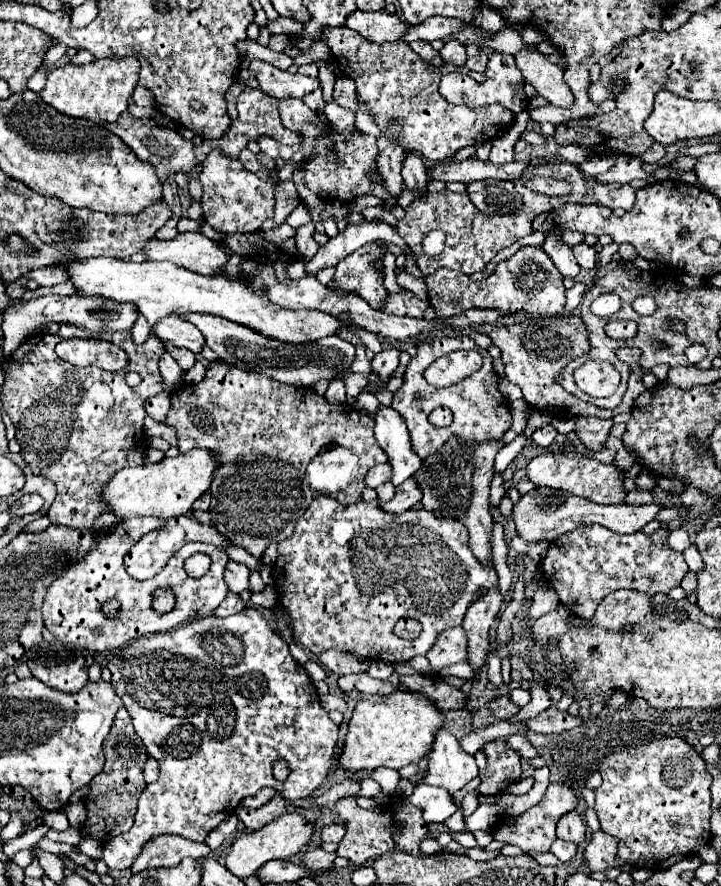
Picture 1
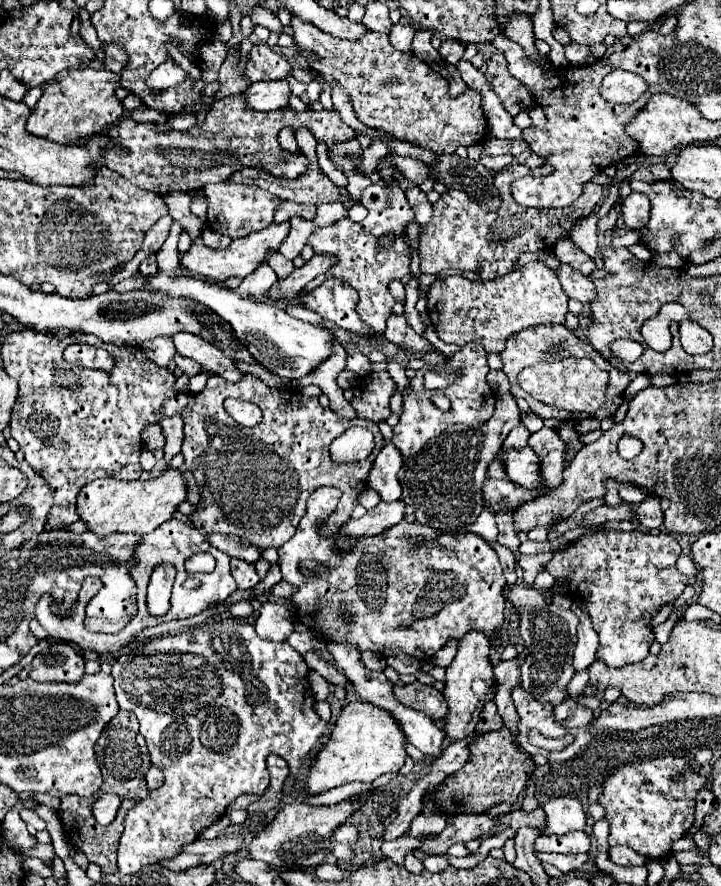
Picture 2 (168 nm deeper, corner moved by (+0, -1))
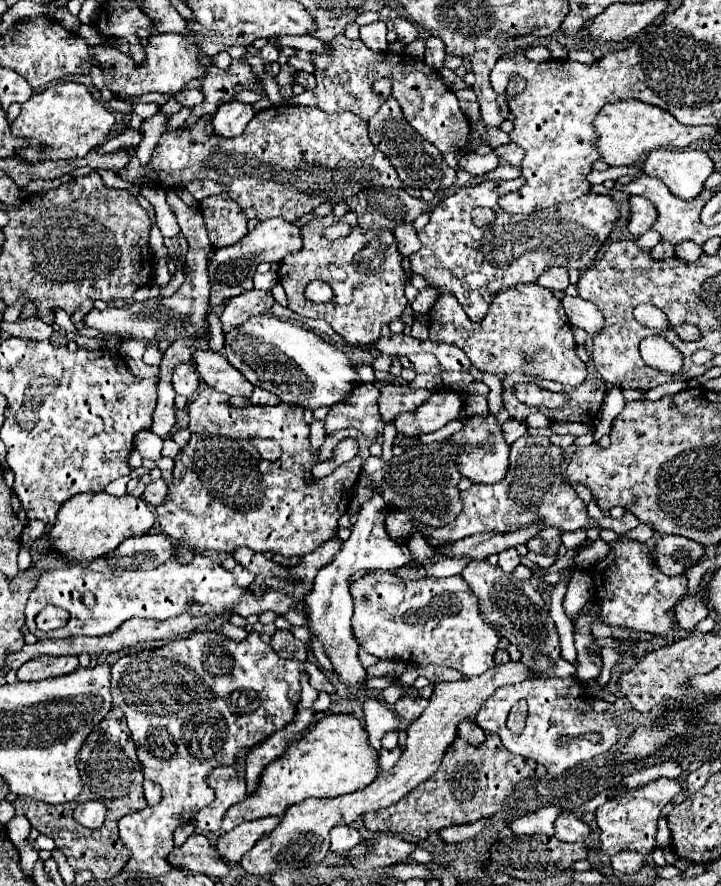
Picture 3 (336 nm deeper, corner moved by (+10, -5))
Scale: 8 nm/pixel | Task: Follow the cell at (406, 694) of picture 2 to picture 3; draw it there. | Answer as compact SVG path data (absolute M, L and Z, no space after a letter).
M403 696L395 702L393 710L397 712L399 718L407 720L407 722L413 722L421 716L421 712L427 708L427 700L425 698L415 698L415 696Z

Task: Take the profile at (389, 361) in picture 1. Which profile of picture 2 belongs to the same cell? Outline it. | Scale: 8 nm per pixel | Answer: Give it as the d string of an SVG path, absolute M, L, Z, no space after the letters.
M389 372L363 376L363 380L359 380L357 384L355 398L351 402L353 408L357 410L357 418L365 418L373 422L387 420L387 416L391 414L389 398L393 392L395 392L395 384Z

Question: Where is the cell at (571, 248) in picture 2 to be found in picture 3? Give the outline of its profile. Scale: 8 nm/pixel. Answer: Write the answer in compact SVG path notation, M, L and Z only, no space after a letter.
M549 268L539 280L537 284L541 284L547 290L565 290L569 286L569 274L567 268Z

